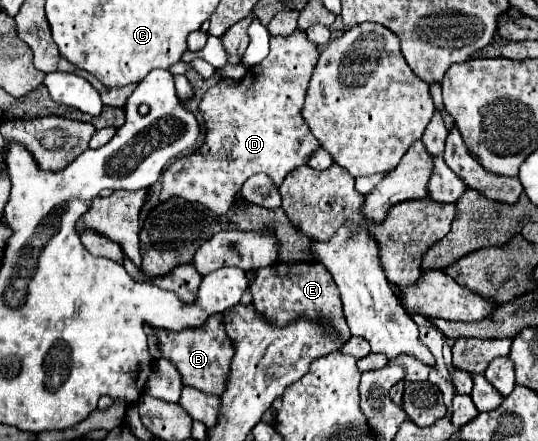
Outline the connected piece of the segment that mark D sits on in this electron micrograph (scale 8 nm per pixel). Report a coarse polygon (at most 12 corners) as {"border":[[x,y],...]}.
{"border":[[272,37],[200,103],[206,143],[162,173],[226,213],[248,177],[280,187],[320,147],[302,119],[316,45]]}

